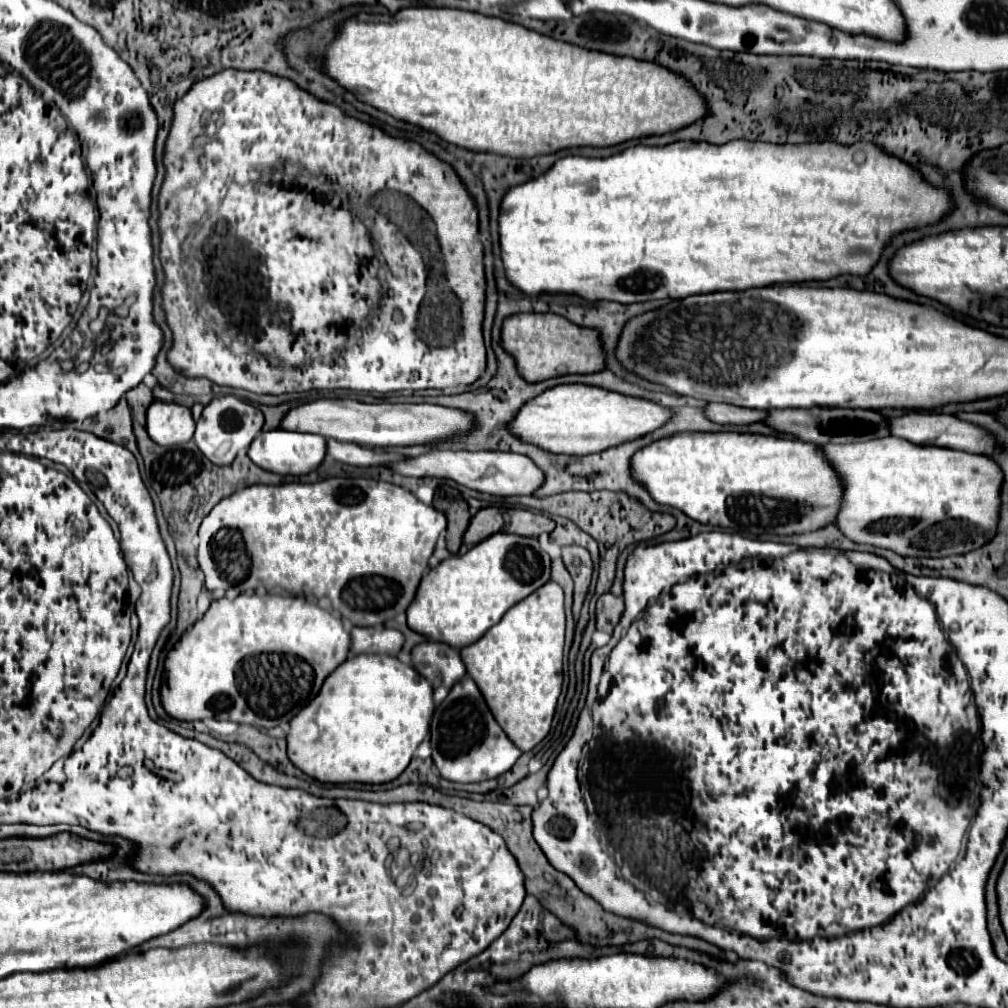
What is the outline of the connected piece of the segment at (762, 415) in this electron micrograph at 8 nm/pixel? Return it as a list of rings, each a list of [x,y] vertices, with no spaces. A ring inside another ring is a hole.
[[[718,403],[718,405],[706,405],[704,413],[708,415],[710,421],[718,423],[718,425],[750,425],[750,423],[760,423],[766,419],[766,411],[758,411],[758,409],[742,409],[736,405],[726,405],[726,403]]]

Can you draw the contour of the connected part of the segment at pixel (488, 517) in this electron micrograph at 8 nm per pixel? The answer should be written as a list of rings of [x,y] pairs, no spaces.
[[[486,507],[472,517],[470,527],[464,533],[464,541],[468,545],[478,545],[480,541],[484,541],[494,533],[538,537],[540,533],[550,533],[552,527],[554,527],[552,519],[546,515],[536,515],[526,509]]]

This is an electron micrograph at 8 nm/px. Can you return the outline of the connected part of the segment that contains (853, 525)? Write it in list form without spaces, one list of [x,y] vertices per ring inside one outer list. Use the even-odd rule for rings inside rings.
[[[886,437],[886,439],[878,439],[878,441],[866,441],[866,443],[854,443],[854,445],[824,445],[824,455],[826,459],[832,463],[832,467],[842,475],[844,479],[844,503],[842,509],[838,513],[836,519],[836,527],[842,529],[842,533],[852,539],[854,543],[868,543],[874,547],[882,547],[882,549],[890,549],[894,553],[906,555],[906,557],[948,557],[948,555],[962,555],[968,551],[974,551],[982,545],[986,545],[990,539],[994,539],[996,531],[998,531],[998,521],[1000,521],[1000,491],[1002,491],[1002,481],[1004,481],[1004,473],[1000,469],[1000,465],[996,465],[996,461],[988,455],[972,455],[972,453],[964,453],[964,451],[954,451],[954,449],[946,449],[946,447],[930,447],[930,445],[914,445],[906,439],[900,437]],[[928,529],[932,529],[930,533],[930,541],[918,541],[918,537],[922,533],[926,533]]]

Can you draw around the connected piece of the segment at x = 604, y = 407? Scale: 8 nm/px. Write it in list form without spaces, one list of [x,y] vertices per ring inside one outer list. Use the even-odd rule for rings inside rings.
[[[556,385],[544,391],[536,401],[528,401],[512,423],[512,433],[552,453],[590,455],[620,443],[628,443],[664,427],[672,411],[650,399],[622,395],[596,385]]]

